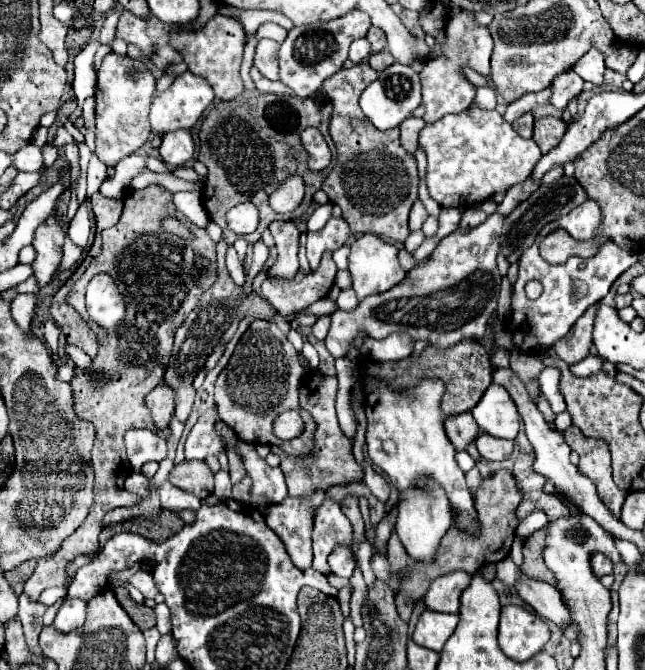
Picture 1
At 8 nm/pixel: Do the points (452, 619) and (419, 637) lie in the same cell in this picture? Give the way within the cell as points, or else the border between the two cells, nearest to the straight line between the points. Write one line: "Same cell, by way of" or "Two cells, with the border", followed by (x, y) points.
Same cell, by way of (434, 628)

